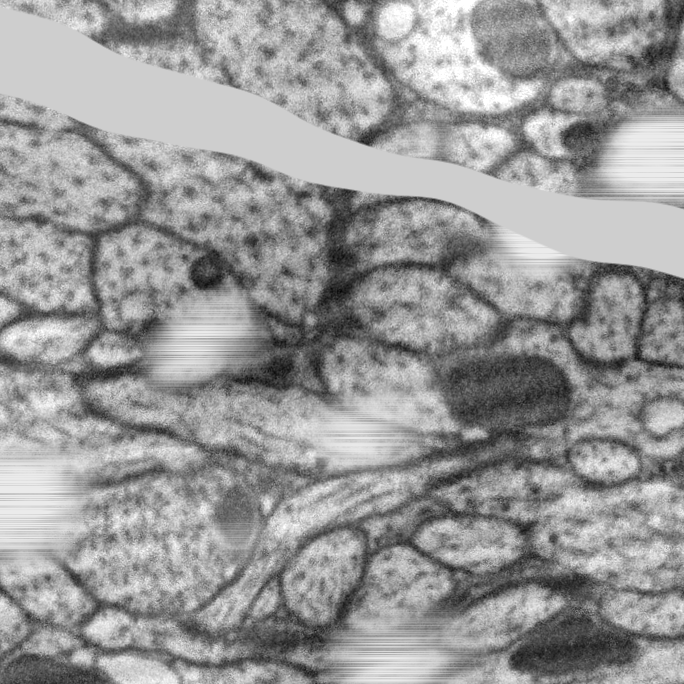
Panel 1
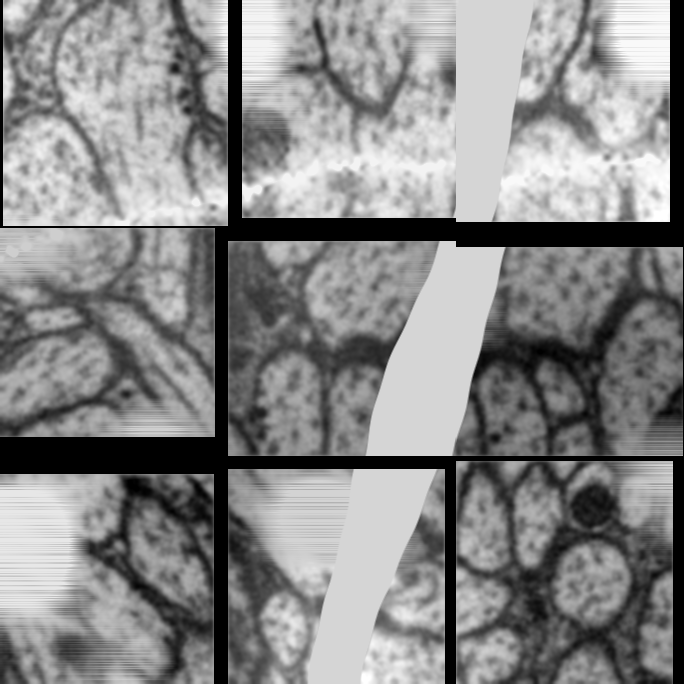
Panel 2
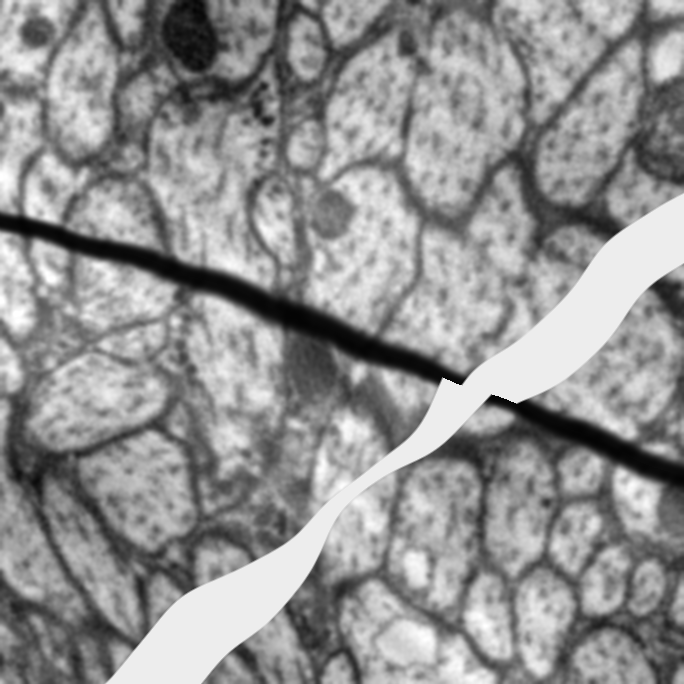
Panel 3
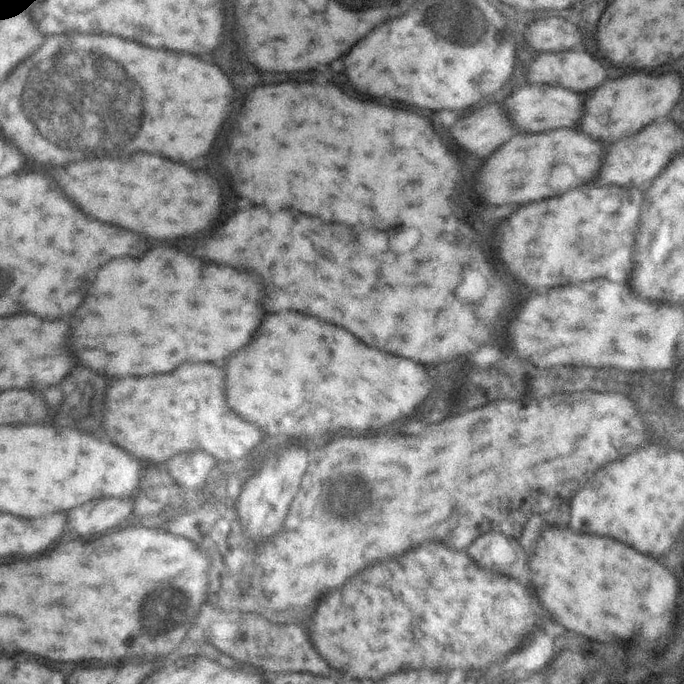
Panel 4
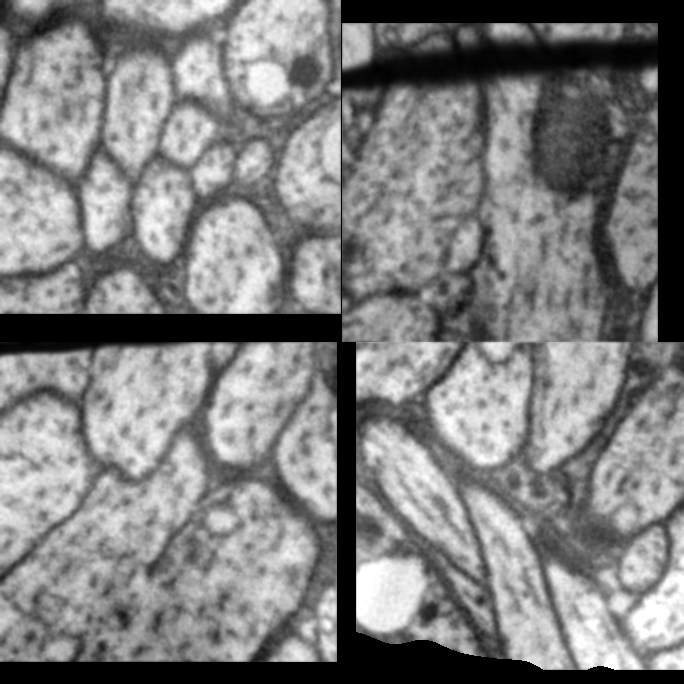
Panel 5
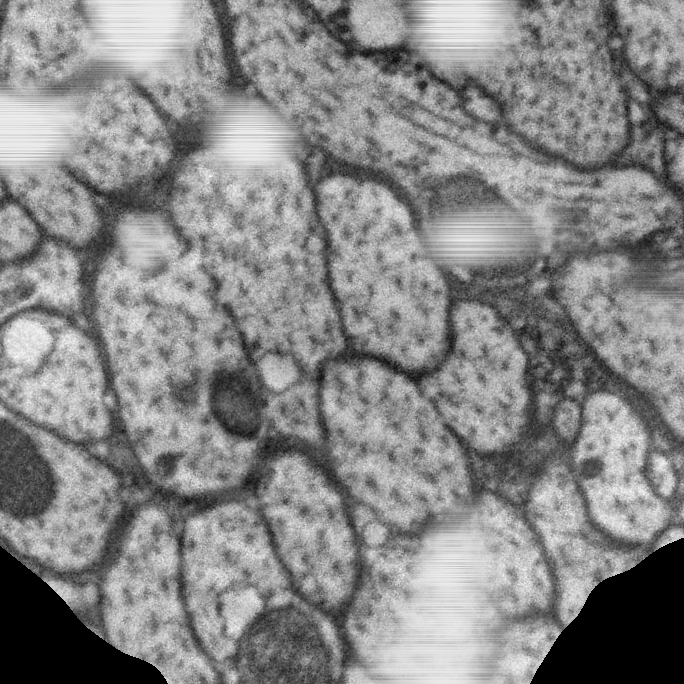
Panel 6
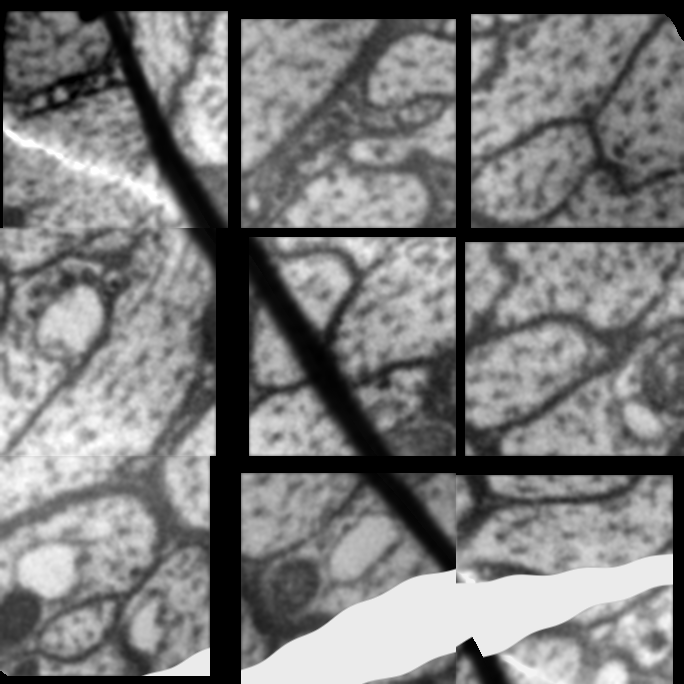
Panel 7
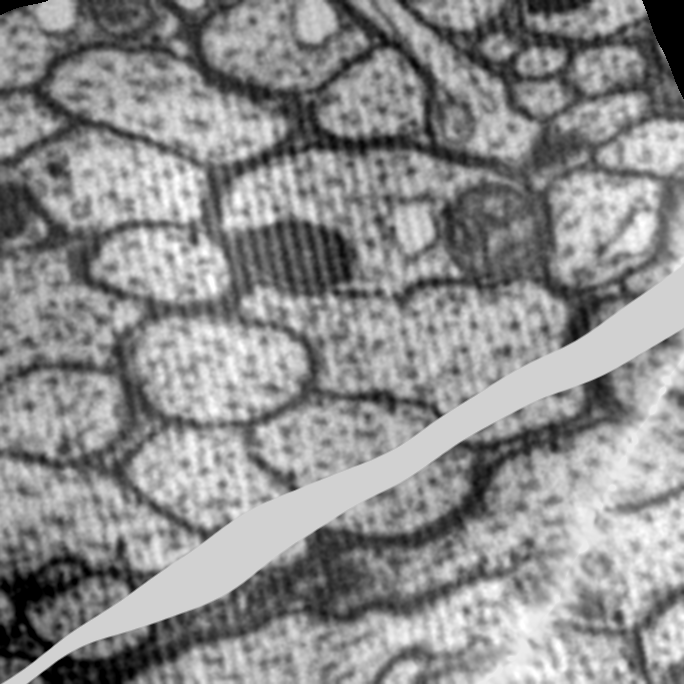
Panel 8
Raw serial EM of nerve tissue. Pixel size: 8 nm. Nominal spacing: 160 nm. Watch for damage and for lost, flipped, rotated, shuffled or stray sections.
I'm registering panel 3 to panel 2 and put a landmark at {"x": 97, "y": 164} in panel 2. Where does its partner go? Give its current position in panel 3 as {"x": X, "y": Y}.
{"x": 179, "y": 217}

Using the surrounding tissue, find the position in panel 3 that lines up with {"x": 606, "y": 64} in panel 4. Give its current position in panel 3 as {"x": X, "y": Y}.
{"x": 586, "y": 645}

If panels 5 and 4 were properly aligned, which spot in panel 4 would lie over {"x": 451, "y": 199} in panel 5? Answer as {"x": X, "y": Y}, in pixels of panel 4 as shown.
{"x": 458, "y": 585}

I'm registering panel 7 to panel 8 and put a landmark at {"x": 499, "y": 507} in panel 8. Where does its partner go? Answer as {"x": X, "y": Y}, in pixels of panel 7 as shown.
{"x": 154, "y": 354}

